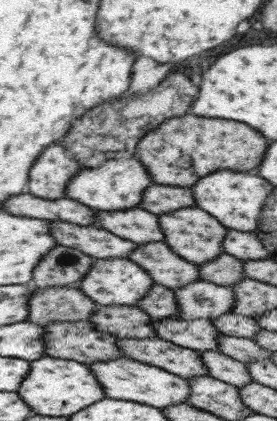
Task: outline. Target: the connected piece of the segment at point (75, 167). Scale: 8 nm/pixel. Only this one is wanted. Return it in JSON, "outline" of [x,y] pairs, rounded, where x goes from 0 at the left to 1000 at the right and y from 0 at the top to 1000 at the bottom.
{"outline":[[[209,342],[162,349],[101,406],[101,461],[144,473],[231,470],[245,428],[300,394],[253,378],[253,363]]]}

